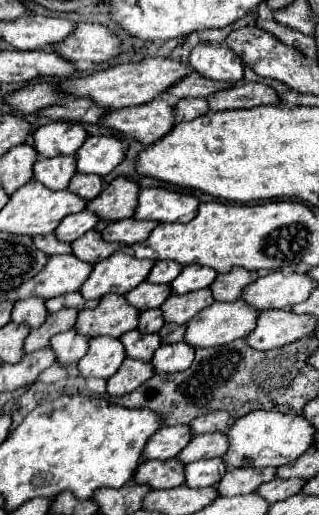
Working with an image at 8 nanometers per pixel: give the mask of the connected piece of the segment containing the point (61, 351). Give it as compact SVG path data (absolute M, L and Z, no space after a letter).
M68 330L68 332L56 334L50 346L60 364L72 364L72 362L78 362L88 352L88 340L90 338L86 336L78 336L76 330Z

